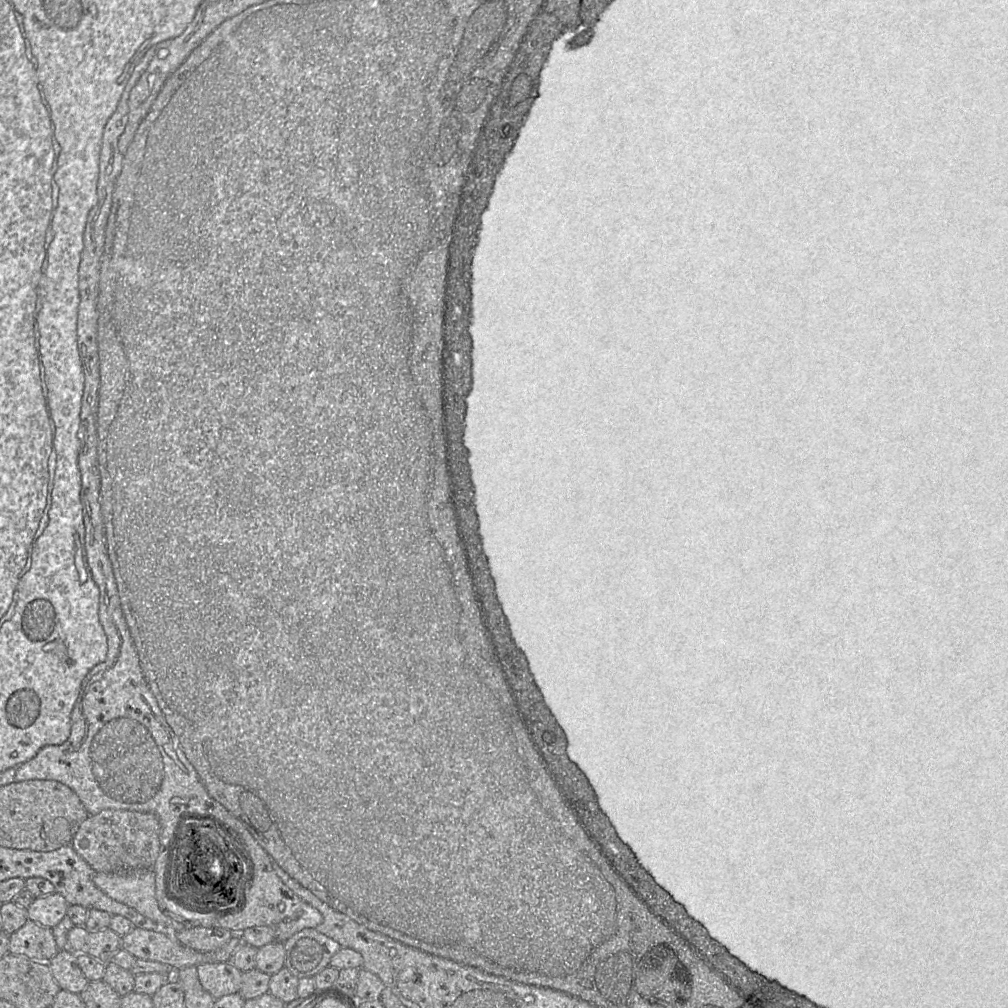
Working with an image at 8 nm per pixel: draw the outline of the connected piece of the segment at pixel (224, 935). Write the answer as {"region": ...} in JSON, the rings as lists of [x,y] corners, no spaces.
{"region":[[[195,927],[195,928],[181,928],[176,932],[171,933],[172,936],[182,945],[191,948],[196,951],[214,951],[220,947],[222,947],[228,940],[232,937],[233,934],[240,933],[232,933],[228,929],[224,928],[204,928],[204,927]]]}

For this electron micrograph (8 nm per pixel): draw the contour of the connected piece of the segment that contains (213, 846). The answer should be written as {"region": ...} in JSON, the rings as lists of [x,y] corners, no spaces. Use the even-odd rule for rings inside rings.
{"region":[[[185,817],[179,824],[176,834],[170,842],[166,855],[164,882],[172,889],[172,894],[182,905],[192,908],[197,913],[200,913],[205,905],[216,909],[226,909],[224,898],[228,900],[230,896],[229,884],[231,883],[231,878],[226,879],[226,881],[222,881],[221,878],[219,882],[208,882],[207,862],[210,856],[214,858],[224,856],[231,869],[231,876],[234,876],[235,872],[240,872],[234,861],[235,855],[229,849],[228,829],[212,818]],[[200,824],[212,825],[215,826],[215,829],[209,829],[208,832],[204,832],[206,831],[205,829],[194,830],[194,832],[189,830],[193,826]],[[218,828],[223,829],[225,833],[225,846],[218,846],[218,842],[216,841]]]}

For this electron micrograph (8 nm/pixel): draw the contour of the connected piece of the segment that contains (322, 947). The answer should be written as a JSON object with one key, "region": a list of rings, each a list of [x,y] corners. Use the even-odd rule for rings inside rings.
{"region":[[[306,928],[288,938],[284,943],[284,967],[298,979],[314,977],[329,966],[330,960],[341,946],[333,939]]]}

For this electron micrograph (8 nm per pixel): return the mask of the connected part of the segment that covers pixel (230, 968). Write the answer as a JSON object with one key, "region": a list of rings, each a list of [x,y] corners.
{"region":[[[229,961],[205,963],[197,966],[202,987],[214,998],[239,993],[242,972]]]}

